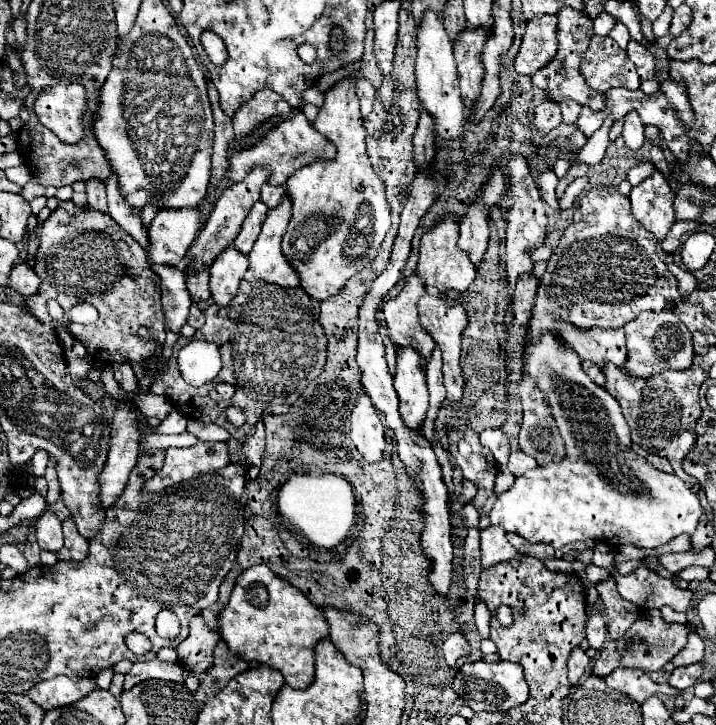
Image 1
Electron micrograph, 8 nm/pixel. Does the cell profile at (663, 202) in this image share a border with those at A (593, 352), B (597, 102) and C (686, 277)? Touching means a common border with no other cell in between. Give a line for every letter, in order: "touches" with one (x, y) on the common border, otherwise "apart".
A: apart
B: apart
C: apart

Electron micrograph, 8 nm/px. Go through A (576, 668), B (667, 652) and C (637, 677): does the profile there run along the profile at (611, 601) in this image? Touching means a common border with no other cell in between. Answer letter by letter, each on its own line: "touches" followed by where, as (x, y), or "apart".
A: apart
B: touches (626, 630)
C: apart

